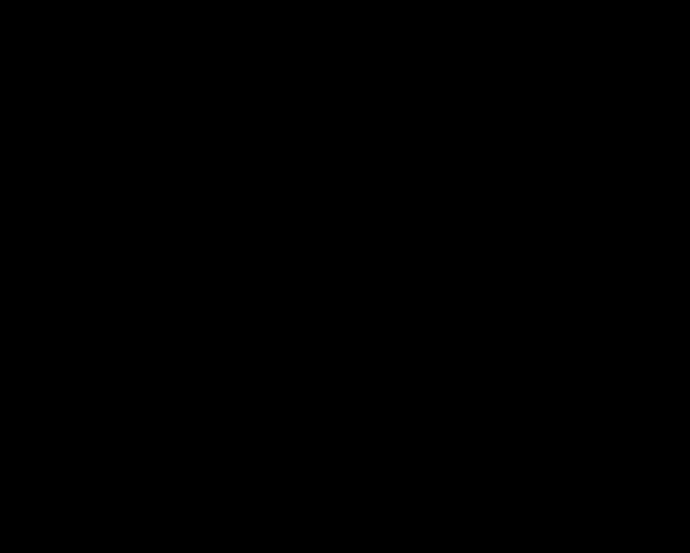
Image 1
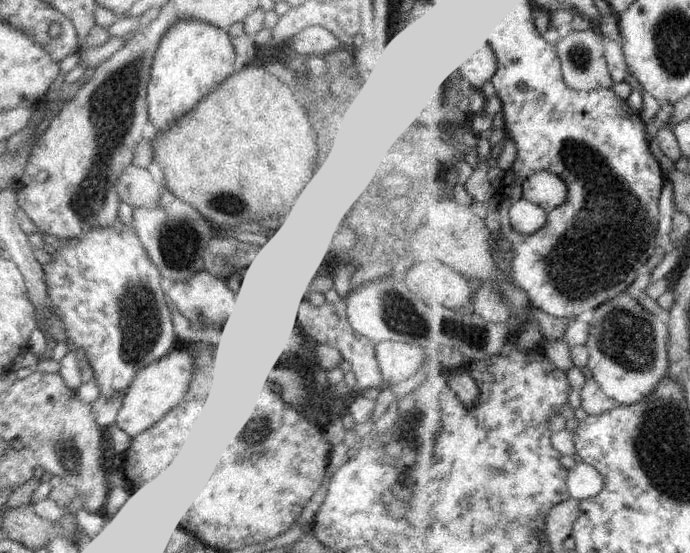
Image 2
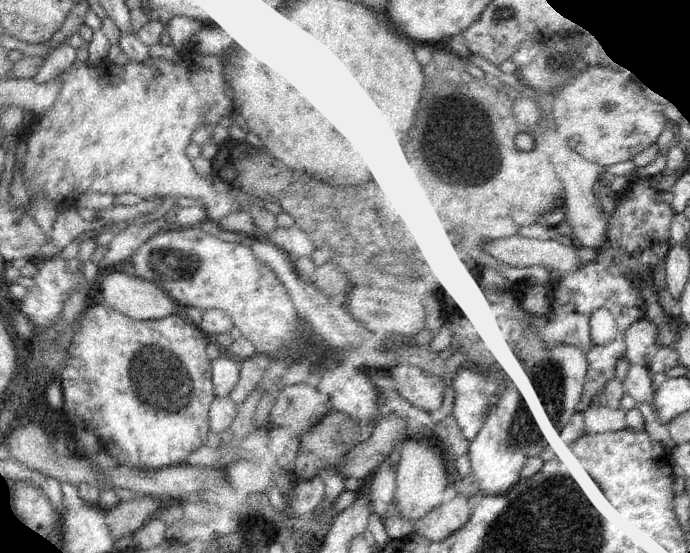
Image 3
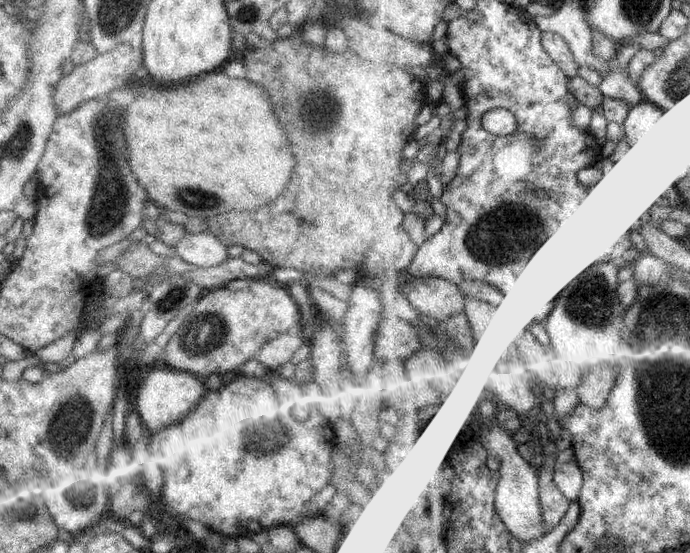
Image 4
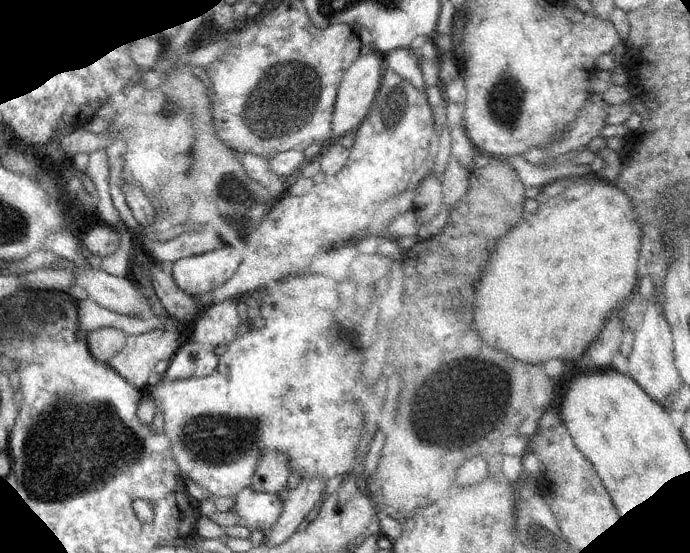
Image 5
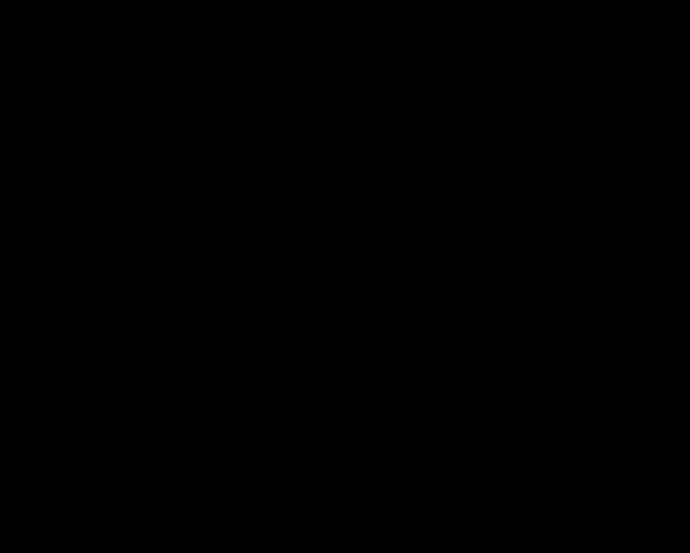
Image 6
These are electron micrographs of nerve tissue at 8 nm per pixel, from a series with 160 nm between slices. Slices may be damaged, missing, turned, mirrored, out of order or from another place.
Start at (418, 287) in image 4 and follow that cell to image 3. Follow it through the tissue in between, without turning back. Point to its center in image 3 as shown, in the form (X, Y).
(425, 391)

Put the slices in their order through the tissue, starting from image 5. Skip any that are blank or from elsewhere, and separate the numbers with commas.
5, 3, 4, 2

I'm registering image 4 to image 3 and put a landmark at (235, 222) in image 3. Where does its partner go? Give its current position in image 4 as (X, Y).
(214, 280)

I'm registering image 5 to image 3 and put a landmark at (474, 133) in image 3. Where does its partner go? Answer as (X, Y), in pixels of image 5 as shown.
(462, 412)

